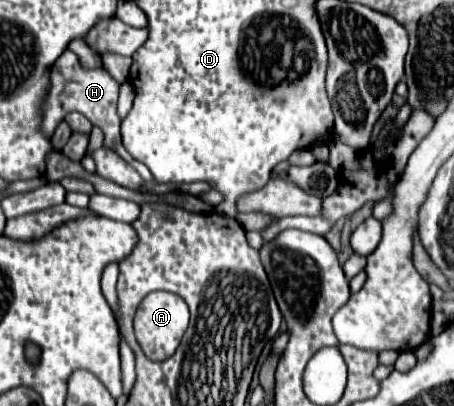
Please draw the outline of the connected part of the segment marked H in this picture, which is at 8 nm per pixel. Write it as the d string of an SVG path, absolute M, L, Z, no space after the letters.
M66 50L54 62L52 72L50 72L50 88L48 88L48 94L46 94L44 104L42 104L40 132L50 140L54 136L54 130L58 128L58 124L64 120L64 116L68 112L76 110L76 112L84 114L92 124L96 124L96 126L100 126L104 130L104 144L108 148L116 150L128 164L132 164L144 180L152 180L150 170L142 162L134 160L122 144L120 133L121 119L118 116L118 110L116 110L116 104L118 104L118 86L120 84L114 82L112 76L104 68L100 68L100 70L84 70L78 64L78 56L72 50Z

